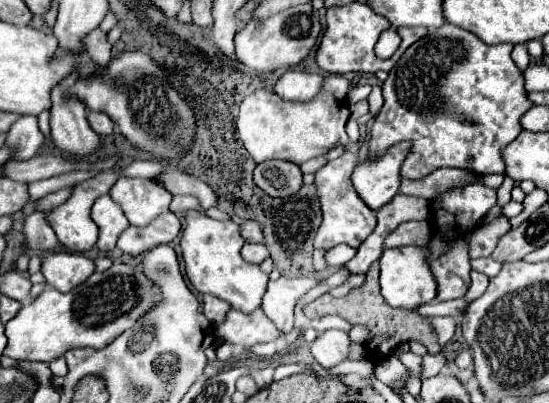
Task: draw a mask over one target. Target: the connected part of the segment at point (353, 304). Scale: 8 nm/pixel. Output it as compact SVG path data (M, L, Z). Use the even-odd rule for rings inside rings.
M376 261L372 264L371 268L367 272L367 280L363 286L359 288L353 288L347 296L343 298L333 298L331 294L323 294L319 296L317 300L313 300L311 304L305 306L305 316L309 320L313 318L319 318L319 316L327 316L327 314L337 314L341 318L345 318L347 322L351 322L353 326L355 324L363 324L367 326L371 332L373 332L373 340L365 346L367 348L367 354L375 360L379 358L385 358L387 354L391 354L397 344L401 342L407 342L407 340L417 340L421 344L437 344L437 336L433 334L433 328L429 326L427 318L419 316L417 312L413 310L403 310L403 308L391 308L389 304L385 304L383 296L380 292L379 283L380 269L379 262Z

